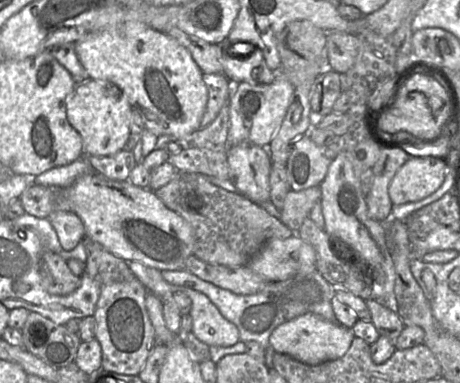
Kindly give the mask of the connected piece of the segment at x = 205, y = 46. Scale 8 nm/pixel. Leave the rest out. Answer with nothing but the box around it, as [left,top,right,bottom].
[162,27,224,73]

